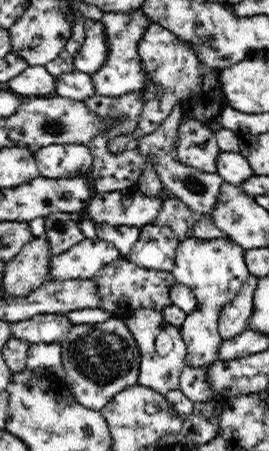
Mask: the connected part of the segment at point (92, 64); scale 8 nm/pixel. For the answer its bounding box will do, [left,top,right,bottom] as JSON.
[74,18,106,75]

